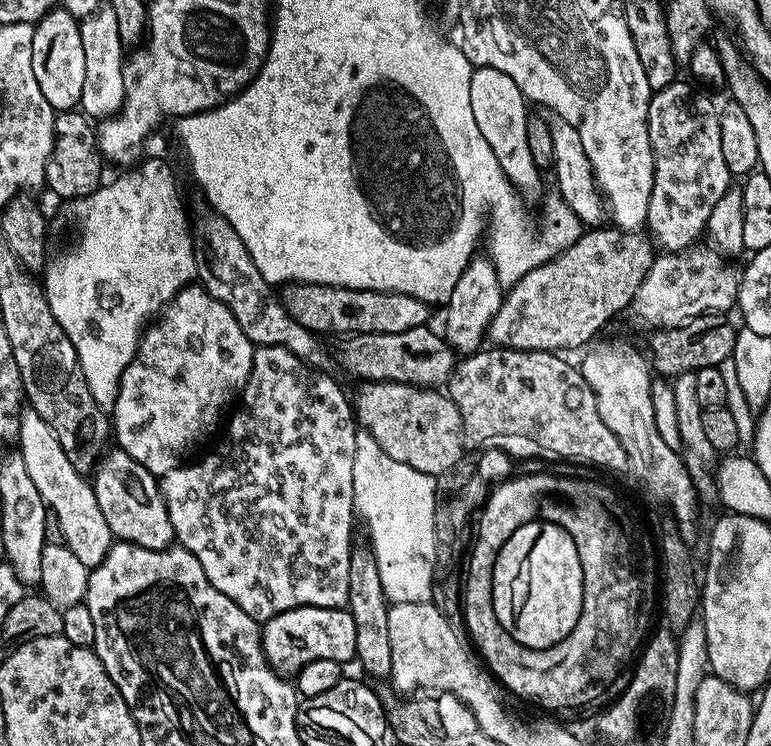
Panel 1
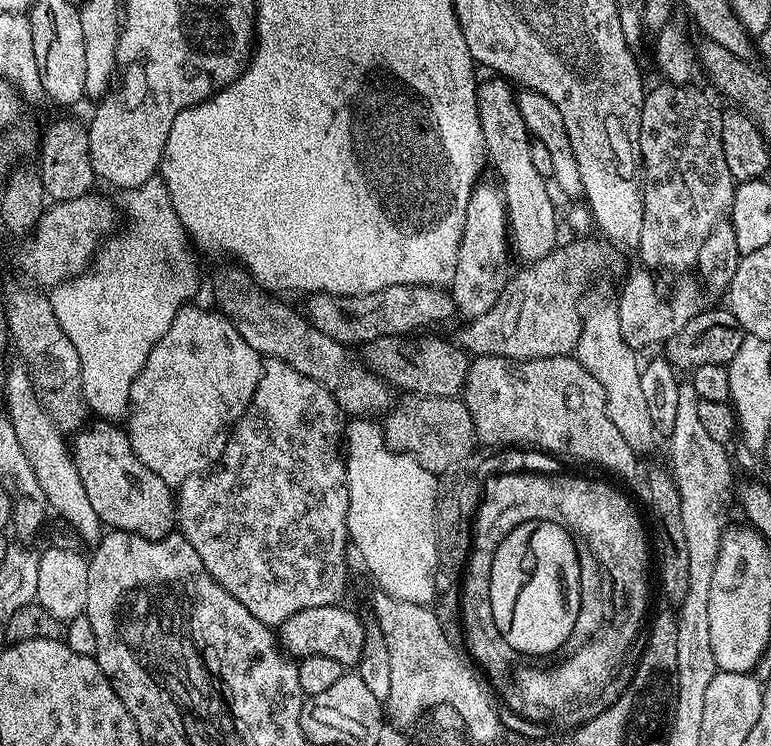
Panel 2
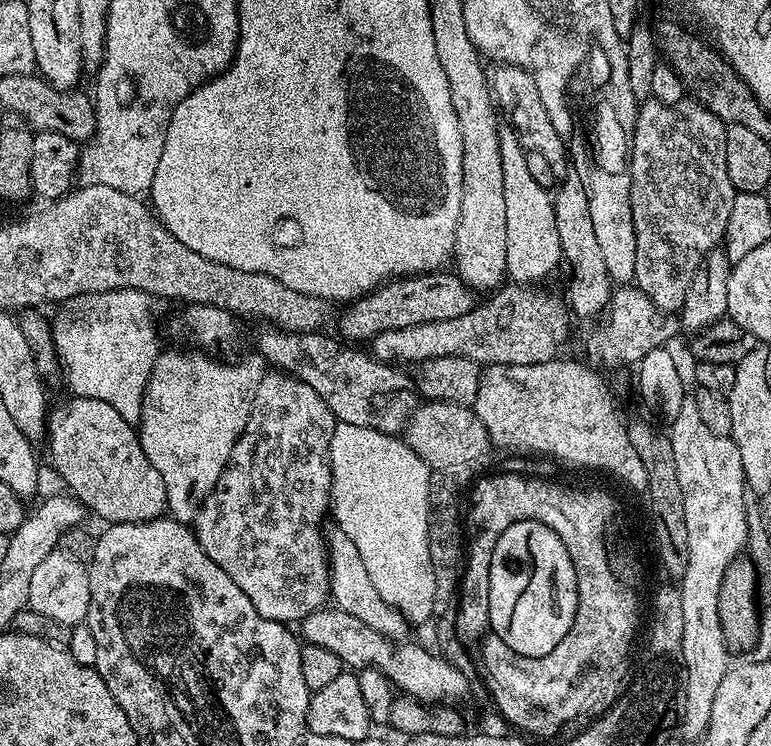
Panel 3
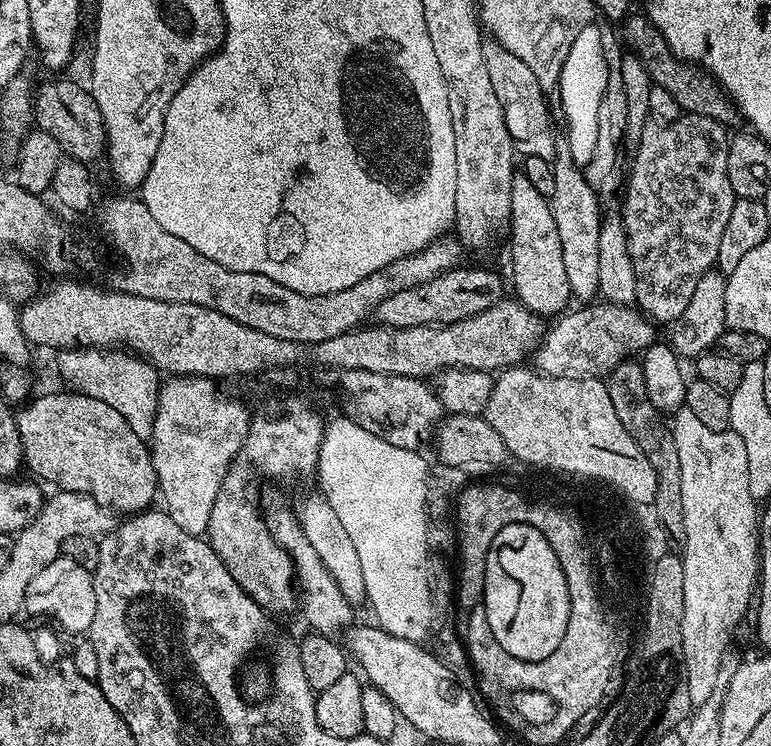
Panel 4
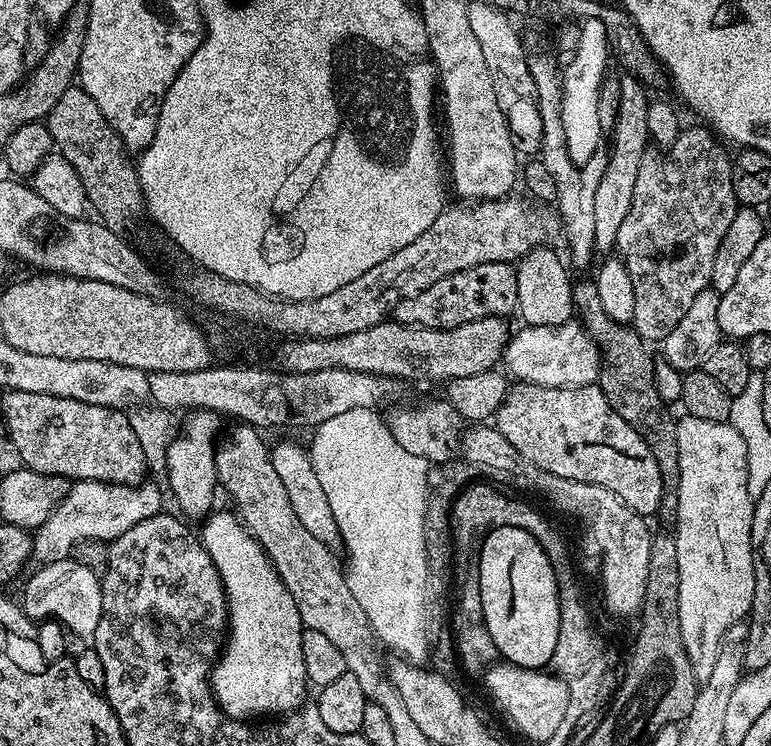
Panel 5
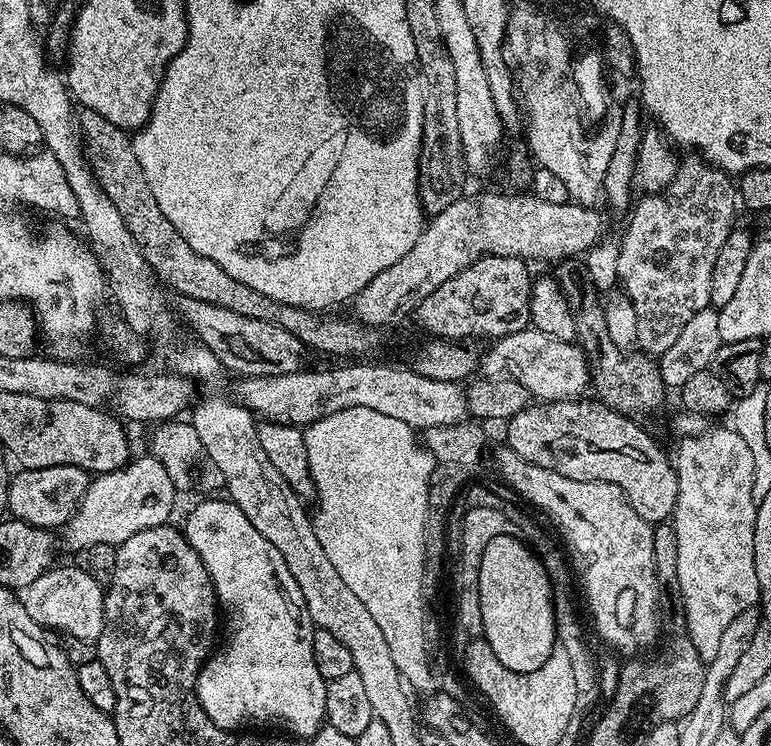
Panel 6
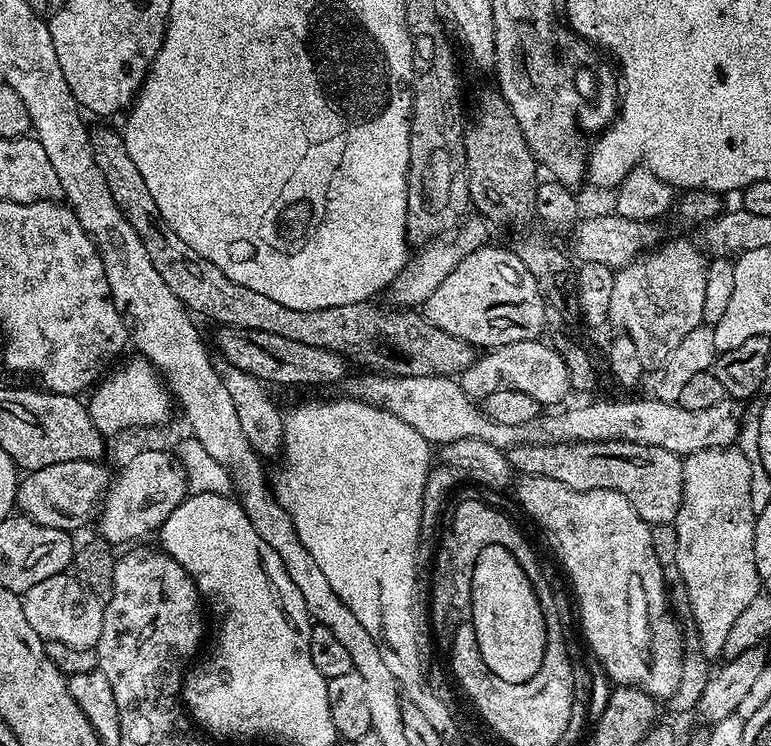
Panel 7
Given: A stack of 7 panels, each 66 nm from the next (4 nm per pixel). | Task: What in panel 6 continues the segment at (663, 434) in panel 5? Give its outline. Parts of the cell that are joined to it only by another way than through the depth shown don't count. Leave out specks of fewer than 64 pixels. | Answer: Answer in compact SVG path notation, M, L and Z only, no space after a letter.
M569 258L555 265L554 279L566 298L566 306L573 315L575 343L579 344L588 359L588 375L591 391L596 391L599 403L608 405L620 415L641 418L656 412L664 404L666 389L662 382L659 363L653 357L639 351L625 351L610 338L606 330L606 318L602 296L588 276L588 267L576 258Z

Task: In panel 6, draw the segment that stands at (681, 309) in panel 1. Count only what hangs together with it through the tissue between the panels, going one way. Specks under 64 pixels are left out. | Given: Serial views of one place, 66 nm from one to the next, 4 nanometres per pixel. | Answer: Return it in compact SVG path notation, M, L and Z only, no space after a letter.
M529 326L493 339L491 344L492 349L485 356L483 353L483 367L485 364L493 377L505 376L526 386L529 397L537 401L570 400L579 397L583 393L580 391L589 387L588 359L575 342L554 340L550 334Z

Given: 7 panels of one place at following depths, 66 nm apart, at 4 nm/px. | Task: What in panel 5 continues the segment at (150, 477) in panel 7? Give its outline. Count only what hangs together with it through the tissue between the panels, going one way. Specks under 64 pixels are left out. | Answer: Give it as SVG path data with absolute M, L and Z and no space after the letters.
M102 480L75 481L69 487L66 498L62 498L62 502L52 511L50 518L46 518L46 522L42 522L42 526L31 533L31 559L33 561L37 560L35 563L40 566L53 564L59 560L67 560L72 549L77 544L87 540L103 540L105 542L117 540L122 534L126 534L126 530L130 530L130 526L138 526L138 522L142 522L146 518L161 515L162 508L160 508L160 503L163 502L165 493L162 491L162 488L162 493L160 493L158 485L148 483L141 482L130 485L109 484Z

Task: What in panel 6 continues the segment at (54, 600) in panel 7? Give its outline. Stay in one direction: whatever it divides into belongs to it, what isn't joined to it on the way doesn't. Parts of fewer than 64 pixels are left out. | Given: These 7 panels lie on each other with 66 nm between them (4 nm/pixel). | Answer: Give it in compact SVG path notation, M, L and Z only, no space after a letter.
M53 566L23 589L24 615L33 625L41 624L64 636L73 635L94 642L104 629L104 593L105 589L90 578L90 574L74 566Z

